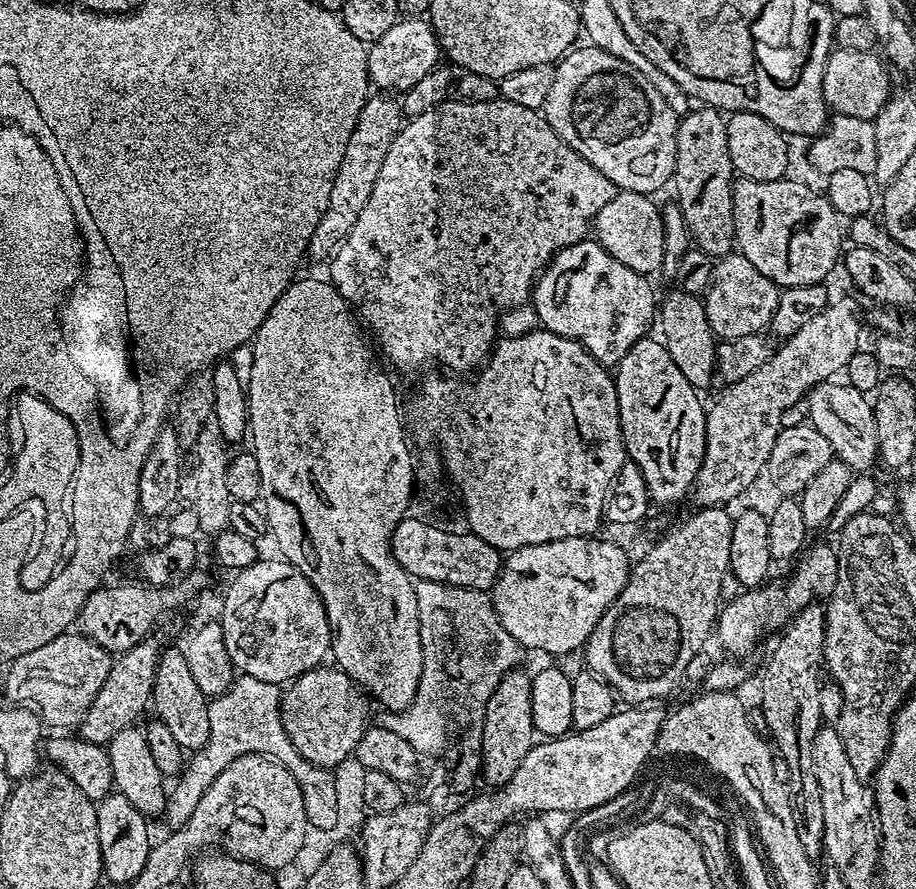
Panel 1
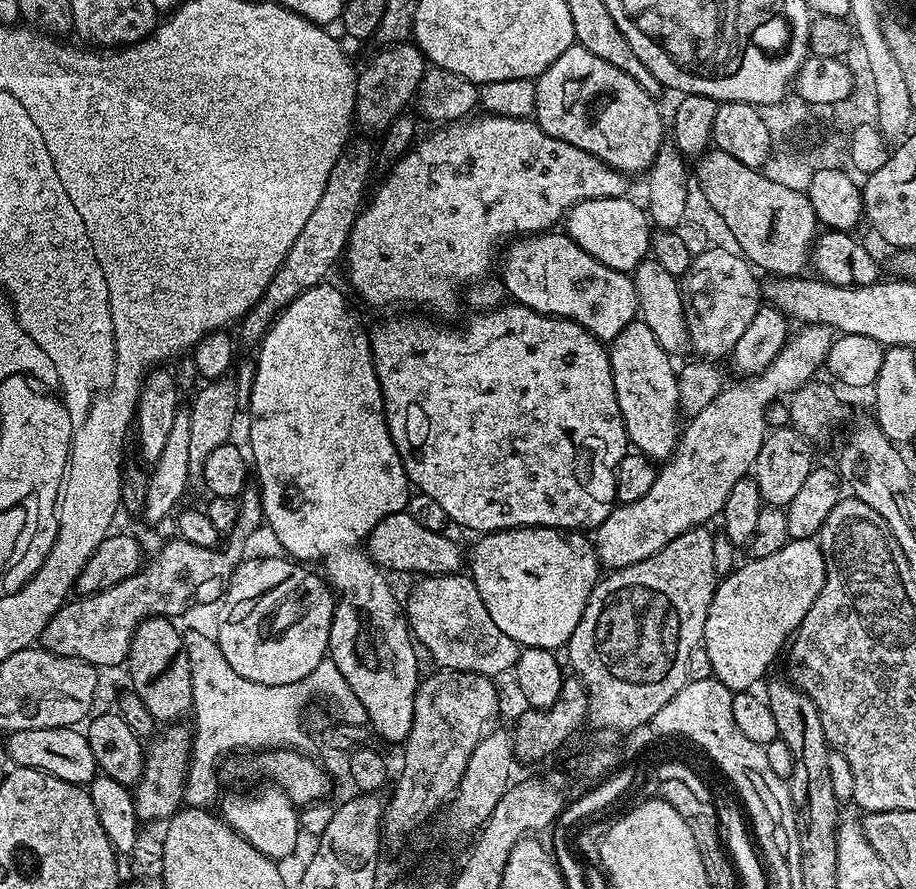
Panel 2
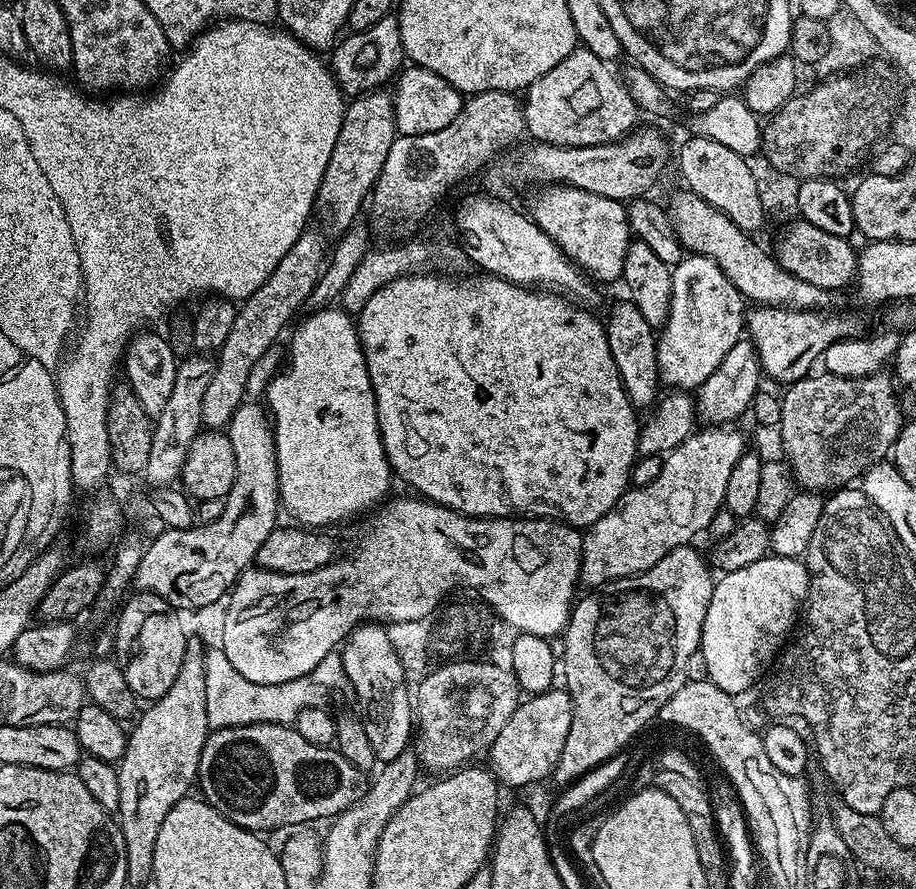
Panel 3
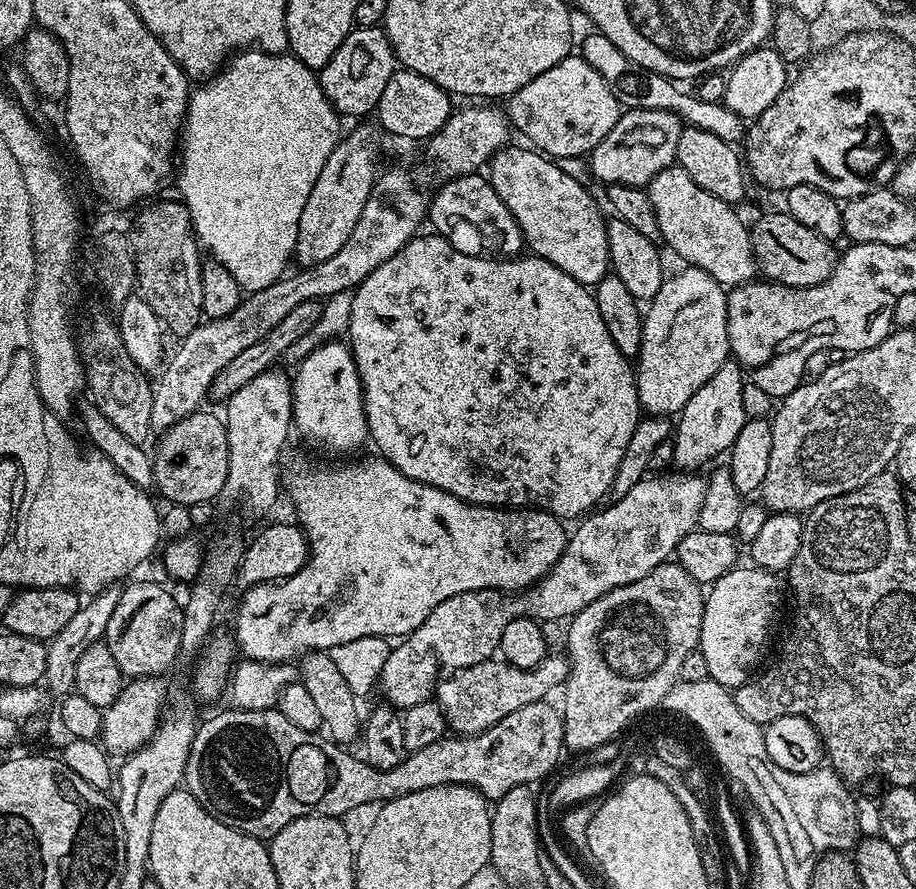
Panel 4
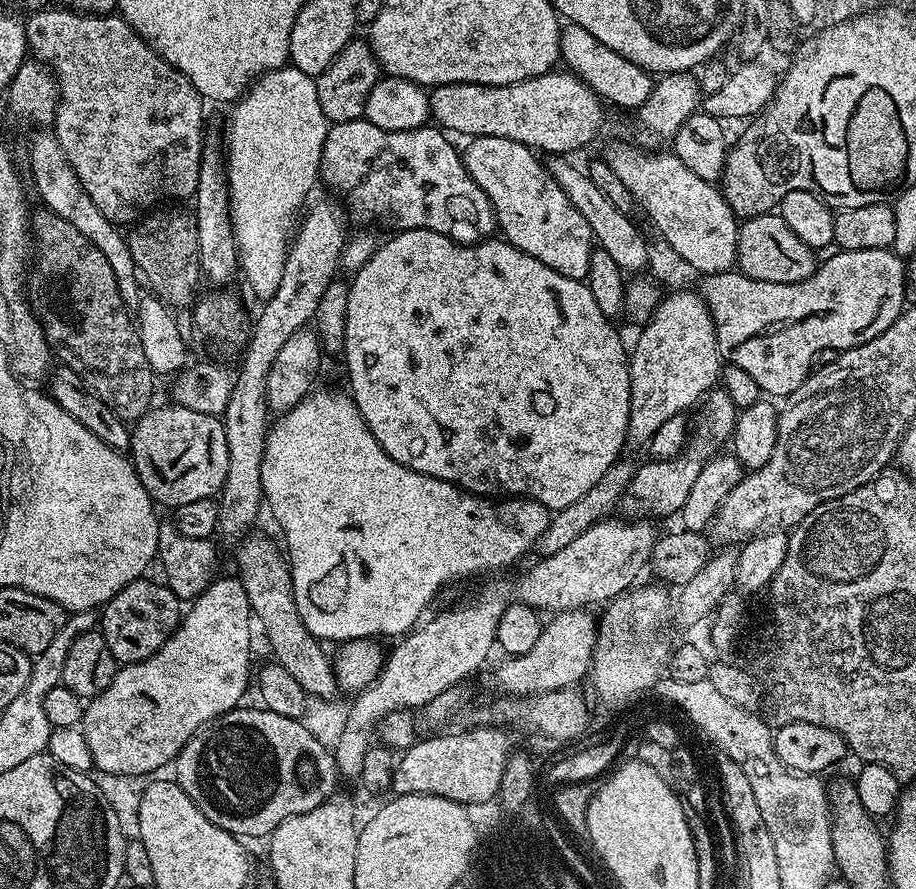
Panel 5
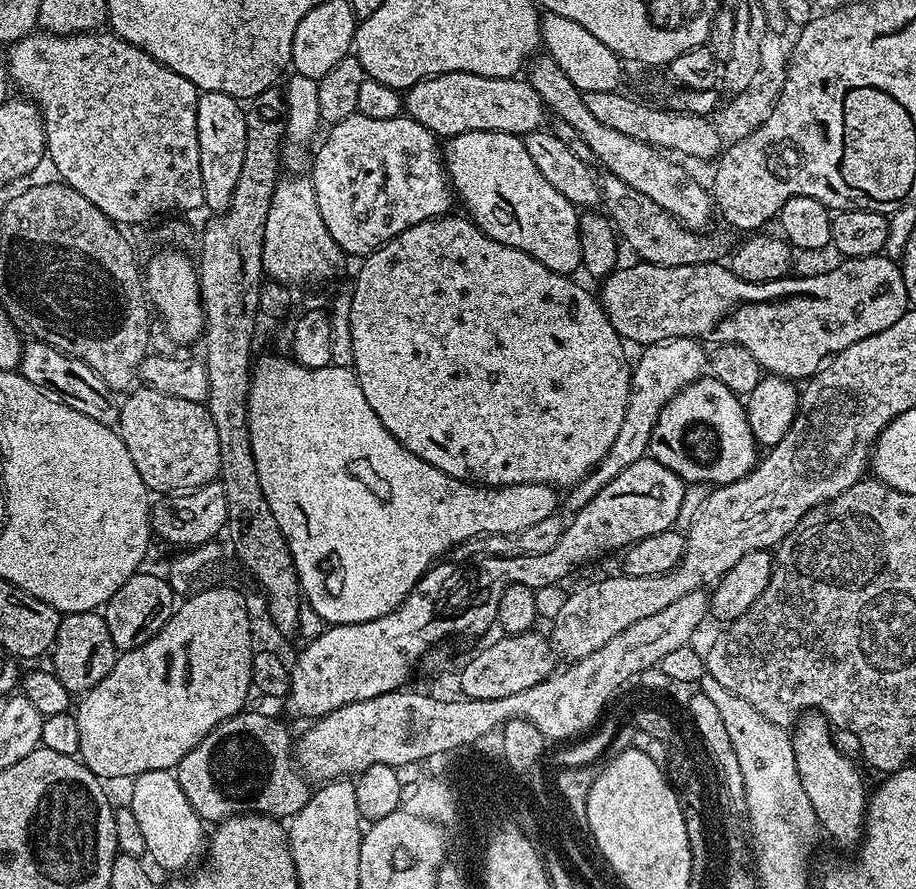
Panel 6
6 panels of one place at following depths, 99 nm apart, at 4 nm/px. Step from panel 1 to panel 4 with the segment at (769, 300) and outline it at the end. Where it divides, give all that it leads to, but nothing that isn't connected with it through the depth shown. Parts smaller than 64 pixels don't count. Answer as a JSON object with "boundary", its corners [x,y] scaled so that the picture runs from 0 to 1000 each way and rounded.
{"boundary":[[[745,303],[725,315],[702,352],[701,388],[692,417],[699,458],[706,467],[739,467],[798,399],[791,323],[769,303]]]}

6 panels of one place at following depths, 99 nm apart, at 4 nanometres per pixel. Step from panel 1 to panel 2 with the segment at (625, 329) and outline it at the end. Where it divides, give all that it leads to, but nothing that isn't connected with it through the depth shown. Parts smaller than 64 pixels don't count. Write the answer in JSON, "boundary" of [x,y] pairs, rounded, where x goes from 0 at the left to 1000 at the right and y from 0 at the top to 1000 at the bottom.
{"boundary":[[[599,259],[560,269],[549,280],[548,292],[549,288],[548,314],[553,332],[562,341],[597,355],[626,360],[656,385],[666,385],[679,376],[689,360],[695,359],[694,327],[689,309],[666,304],[666,299],[640,286],[640,281],[615,260]]]}

